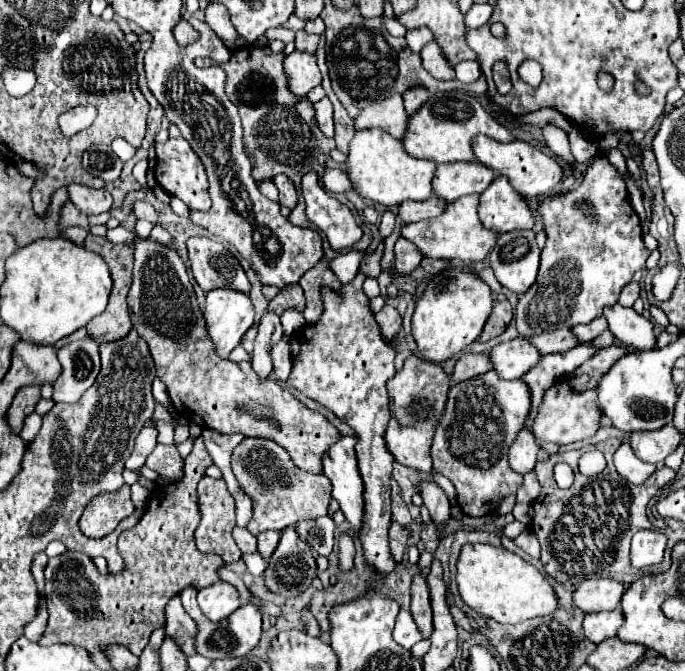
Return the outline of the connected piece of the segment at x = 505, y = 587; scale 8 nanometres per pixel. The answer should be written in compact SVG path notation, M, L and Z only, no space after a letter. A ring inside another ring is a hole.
M464 545L458 559L458 591L466 605L498 623L522 623L550 615L558 609L558 595L546 573L538 571L520 555L492 545Z

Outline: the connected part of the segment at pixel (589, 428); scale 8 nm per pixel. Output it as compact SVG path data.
M566 379L554 383L542 397L538 415L532 423L532 431L540 441L550 441L556 445L568 445L574 441L588 439L596 435L602 421L602 409L598 407L598 391L574 391Z

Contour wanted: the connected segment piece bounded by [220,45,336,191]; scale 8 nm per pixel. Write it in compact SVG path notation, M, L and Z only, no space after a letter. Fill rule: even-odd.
M246 45L246 47L234 49L230 61L220 63L220 65L228 75L226 95L230 97L230 101L234 105L238 105L238 111L240 111L242 129L244 129L242 143L244 143L246 155L250 155L250 159L252 159L252 177L260 183L260 181L272 179L278 173L284 173L286 177L290 177L294 181L294 185L300 191L300 187L302 187L300 181L306 171L318 171L320 175L326 171L326 159L330 157L330 151L336 147L336 143L322 135L322 131L316 123L314 107L312 107L310 99L298 97L290 91L290 87L286 83L288 79L286 79L282 61L284 61L284 53L272 53L270 47Z

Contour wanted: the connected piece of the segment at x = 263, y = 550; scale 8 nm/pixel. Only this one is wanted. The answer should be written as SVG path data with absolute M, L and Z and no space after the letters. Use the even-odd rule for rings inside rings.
M264 531L264 533L260 533L258 535L258 553L268 559L276 551L278 539L280 539L278 531Z

